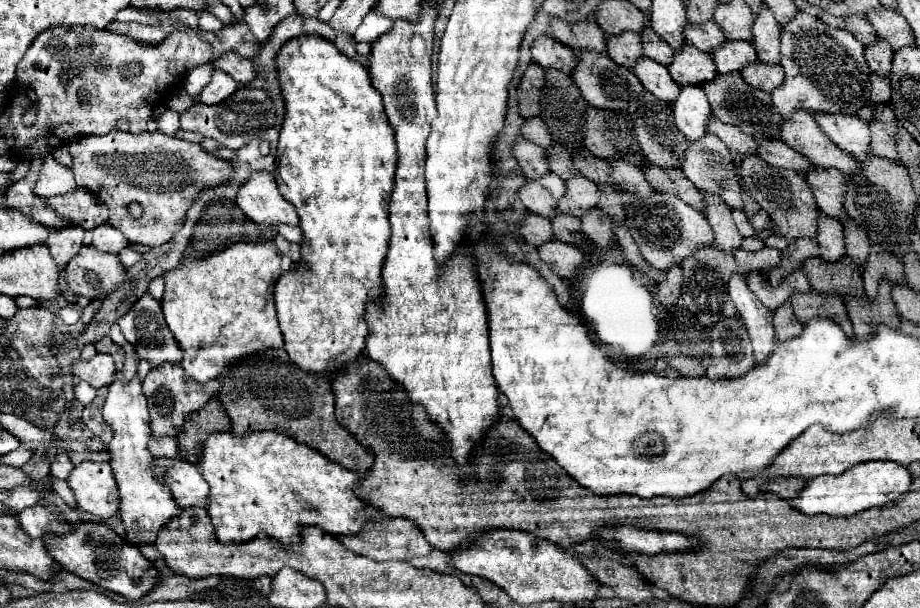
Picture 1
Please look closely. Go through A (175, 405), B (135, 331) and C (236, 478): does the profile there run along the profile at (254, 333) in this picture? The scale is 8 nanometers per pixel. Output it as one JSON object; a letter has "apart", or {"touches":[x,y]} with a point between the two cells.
{"A":{"touches":[193,377]},"B":{"touches":[172,333]},"C":"apart"}

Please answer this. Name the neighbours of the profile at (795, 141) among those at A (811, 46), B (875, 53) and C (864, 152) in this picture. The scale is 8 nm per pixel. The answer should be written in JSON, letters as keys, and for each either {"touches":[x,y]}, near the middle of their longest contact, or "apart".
{"A":{"touches":[797,110]},"B":"apart","C":{"touches":[832,139]}}

